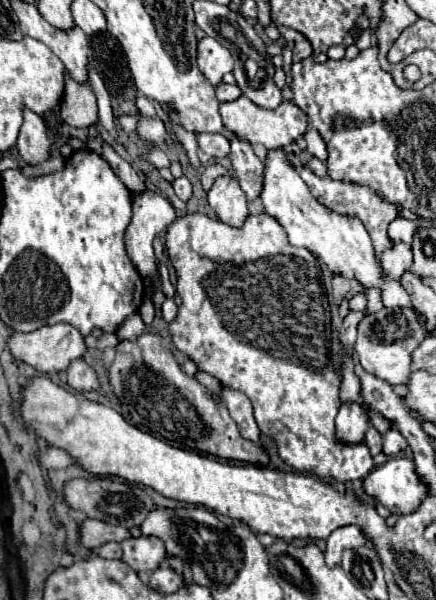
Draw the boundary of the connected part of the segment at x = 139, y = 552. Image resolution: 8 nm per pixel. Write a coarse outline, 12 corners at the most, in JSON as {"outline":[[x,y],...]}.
{"outline":[[154,536],[122,542],[122,560],[138,574],[154,572],[166,558]]}

